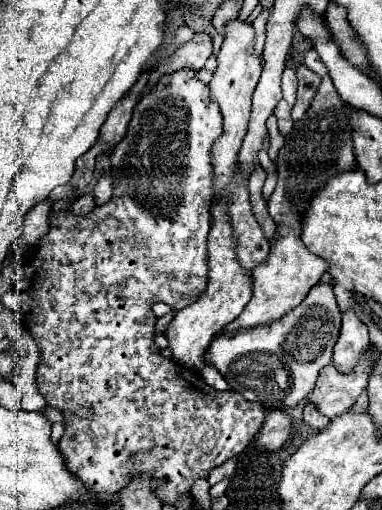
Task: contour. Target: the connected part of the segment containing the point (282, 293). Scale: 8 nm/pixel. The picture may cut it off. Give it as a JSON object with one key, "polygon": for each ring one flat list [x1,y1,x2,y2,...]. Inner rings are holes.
{"polygon":[[325,74,317,88,317,98,309,106,309,114,305,120,293,122,293,132,285,138,283,148,277,154,277,186,267,202,269,214,277,224,275,236,271,240,269,256,261,266,253,270,253,298,241,312,237,320,233,320,223,332,235,332,241,328,265,326,279,320,283,314,293,310,307,296,311,286,319,284,321,276,327,272,329,264,321,256,311,254,301,242,301,222,313,200,313,196,325,186,325,180,333,178,337,172,357,168,353,156,353,124,349,120,349,102,343,102,333,82],[345,110,345,112,343,112]]}

